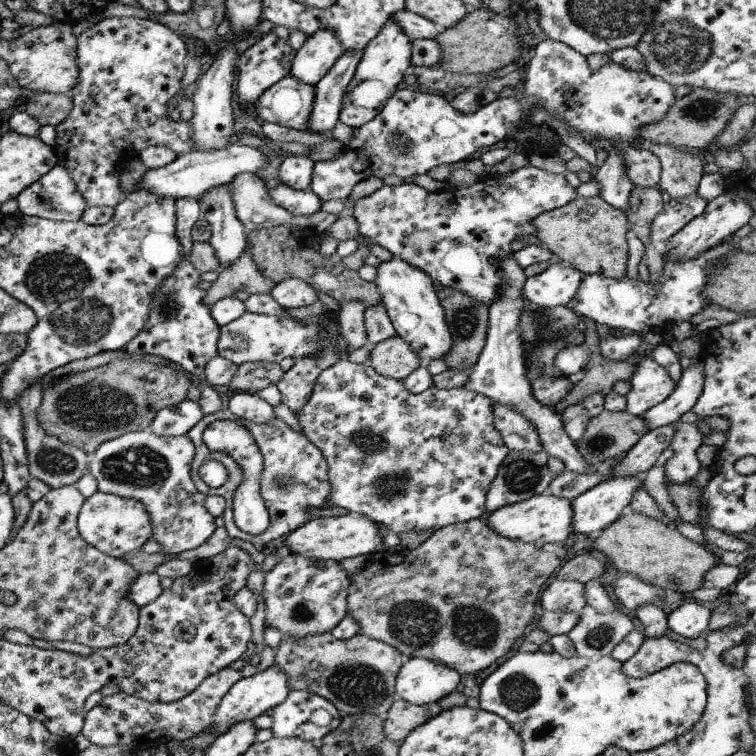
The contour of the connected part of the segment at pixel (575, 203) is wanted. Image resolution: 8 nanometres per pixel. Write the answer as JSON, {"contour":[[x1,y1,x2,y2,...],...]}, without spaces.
{"contour":[[598,195,595,197,576,197,559,208,538,214,529,222,535,228,535,237,545,245,554,259,573,266,581,275,597,274,619,280,626,275,629,248,626,234,629,230,626,214,606,204]]}

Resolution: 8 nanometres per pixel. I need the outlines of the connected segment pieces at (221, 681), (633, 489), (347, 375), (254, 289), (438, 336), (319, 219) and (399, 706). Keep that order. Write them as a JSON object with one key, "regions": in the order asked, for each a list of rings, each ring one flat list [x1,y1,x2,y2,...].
{"regions":[[[229,667,222,668,201,681,201,684,185,698,175,702,145,702,135,696,119,691,111,696,102,697,99,703,84,714,80,733,90,744,107,748,108,746,128,746,140,751,158,742,170,740,183,741,195,736,209,726,213,712,227,690,241,678,239,671]],[[643,476,611,477,603,479,571,500,571,530,574,534,589,535,603,531,628,509,629,500,642,488]],[[345,357,337,360,333,366,325,368,315,379,312,394,307,402,295,412,295,418,301,427,301,432,307,440,315,446,323,455,326,462,327,476,330,484,329,496,325,500,326,506,337,506,350,513,357,513,371,522,384,526,385,531,394,534,403,532,425,532,425,530,439,530,445,525,467,522,483,516,484,496,487,486,495,478,499,463,507,456,509,449,503,444,501,434,493,426,493,401,483,394,461,388,438,389,431,385,427,390,417,394,411,394,402,381,393,380,389,377,379,376,366,362,351,363]],[[245,248,241,256,225,268,219,269,215,282,205,291,203,304,212,305,220,298,231,297,235,292,247,292,248,295,268,293,273,288,269,278,263,278]],[[392,257,388,262,380,262,376,268,375,286,379,293,381,303,385,308,385,312,395,329,396,335,411,346,411,350,419,356,422,363,428,363,435,358,442,359,445,354,449,354,451,348,451,335,445,324,445,316,439,300,435,295,432,280,422,270,409,266,404,260,399,260,397,257]],[[249,173,237,174,229,183,231,186,231,198,235,216,241,222,245,232,256,231,259,229,266,229,277,225,293,225,299,228,307,228,313,232,322,232,326,230,339,216,349,214,351,209,343,209,339,214,331,214,324,210,313,212,311,216,293,216,289,214,284,208,279,208,277,204,273,204,273,200,269,198,264,182,257,176]],[[395,699,383,720,381,732,387,740,400,743,416,726,436,717,441,711,436,702,417,706]]]}

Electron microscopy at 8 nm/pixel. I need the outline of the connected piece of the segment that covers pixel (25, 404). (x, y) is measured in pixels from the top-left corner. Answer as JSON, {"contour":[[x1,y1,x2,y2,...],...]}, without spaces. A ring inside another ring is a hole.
{"contour":[[41,382,31,384,25,392,21,392,15,402,21,410,21,422,23,422,23,442,25,442,25,452,27,453,27,470,31,477,38,478,50,489,63,488,63,486,73,485,85,474,88,469,89,456,83,448,65,444,57,440,51,434,45,434,37,422,36,414,41,402]]}

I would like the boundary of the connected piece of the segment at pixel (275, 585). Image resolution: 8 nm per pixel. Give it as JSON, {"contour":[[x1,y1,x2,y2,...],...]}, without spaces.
{"contour":[[280,552,275,566,263,579,263,622,279,630,280,636,303,638,309,634,330,631,346,614,349,581,350,578,338,562,307,560]]}

